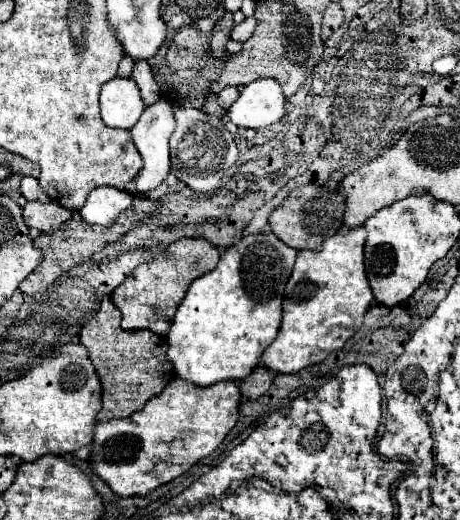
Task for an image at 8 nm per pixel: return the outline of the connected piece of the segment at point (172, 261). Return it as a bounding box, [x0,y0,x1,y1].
[111,239,219,335]

